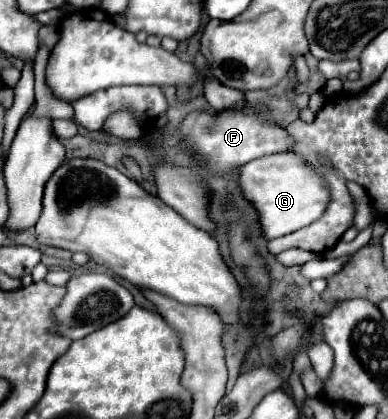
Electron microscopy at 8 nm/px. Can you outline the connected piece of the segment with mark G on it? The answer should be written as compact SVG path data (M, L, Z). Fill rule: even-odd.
M293 151L265 155L243 165L241 189L259 211L263 235L267 241L307 227L309 223L317 221L329 205L329 187L325 185L323 175L319 175Z

